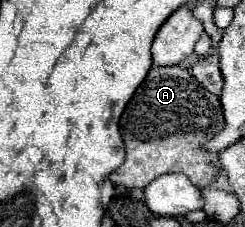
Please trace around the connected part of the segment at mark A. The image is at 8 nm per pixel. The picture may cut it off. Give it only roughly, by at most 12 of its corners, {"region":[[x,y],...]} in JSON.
{"region":[[151,67],[121,117],[127,191],[223,171],[225,125],[187,69]]}

